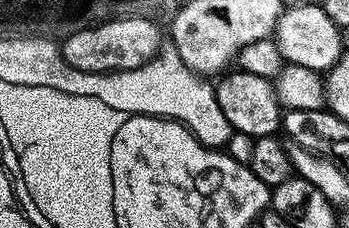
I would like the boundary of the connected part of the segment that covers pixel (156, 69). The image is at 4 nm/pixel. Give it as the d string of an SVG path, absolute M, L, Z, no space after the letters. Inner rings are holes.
M164 46L160 54L137 69L112 71L110 74L111 83L115 83L115 87L111 87L111 99L115 99L115 103L111 103L111 111L115 111L115 107L135 107L135 111L139 111L139 107L143 107L143 119L161 117L167 121L177 121L177 125L189 129L189 133L193 133L196 139L204 140L207 146L216 149L222 148L232 135L232 127L225 119L221 106L217 103L214 86L204 76L190 71L185 65L185 61L181 61L181 57L175 52L174 46ZM143 87L151 87L151 91L143 91ZM131 91L135 91L135 99L127 99L127 95L131 95ZM139 91L143 91L143 99L139 99Z

